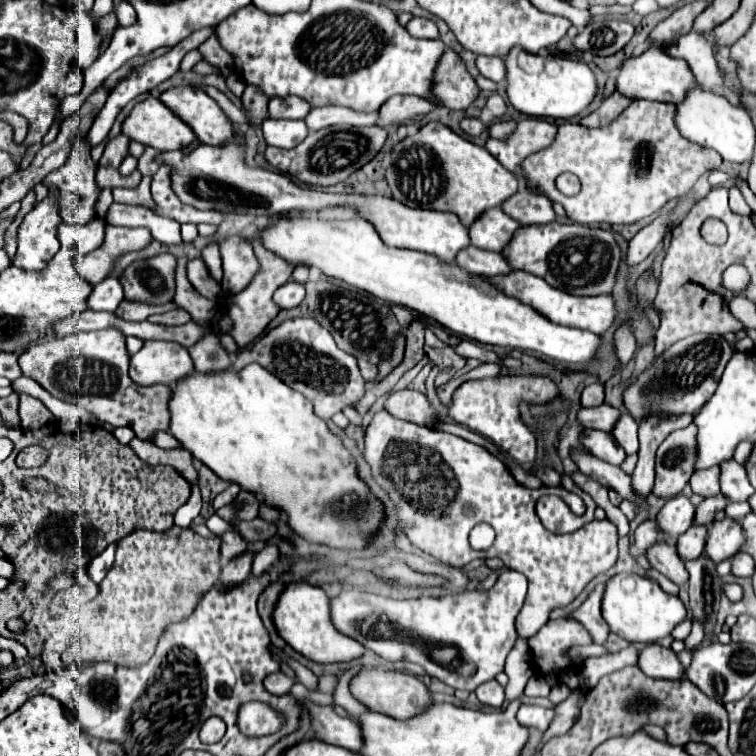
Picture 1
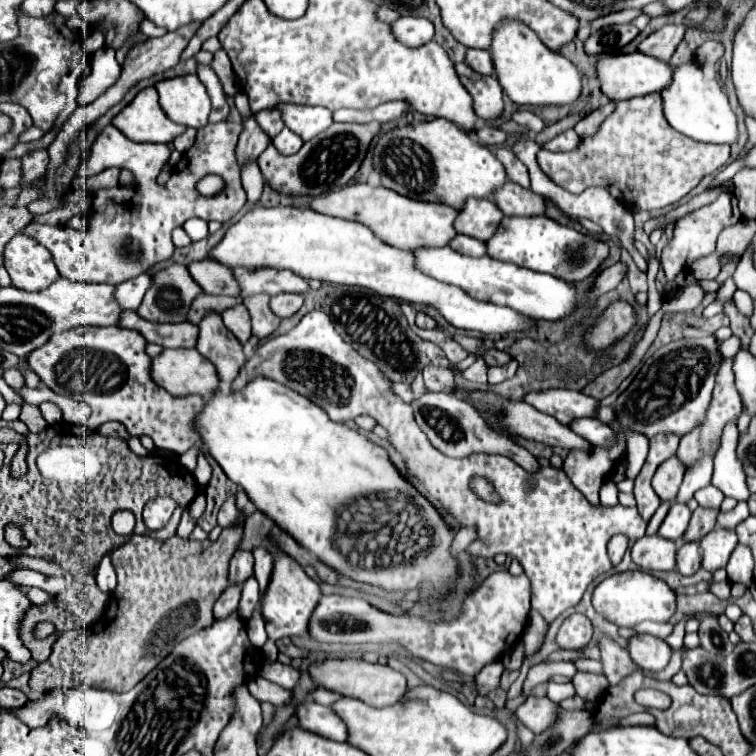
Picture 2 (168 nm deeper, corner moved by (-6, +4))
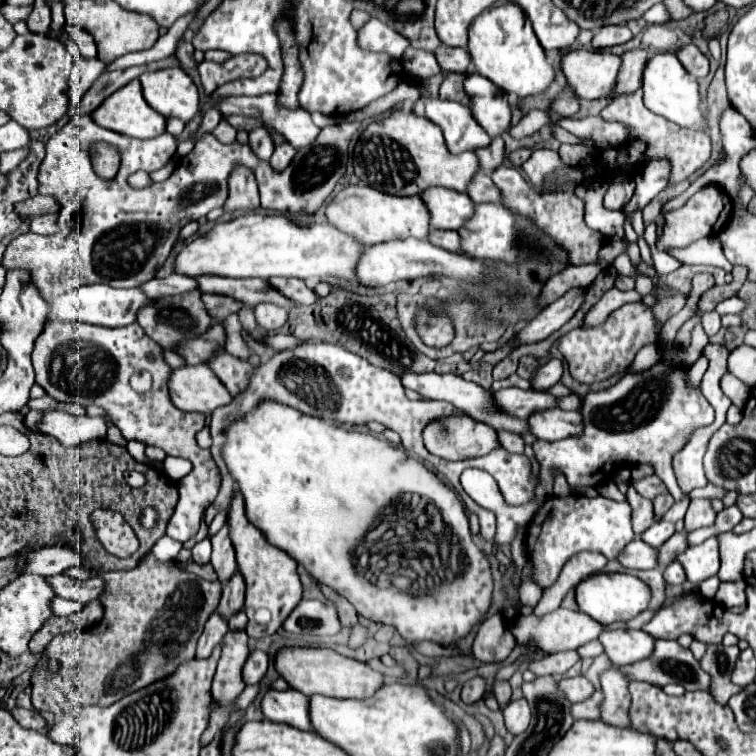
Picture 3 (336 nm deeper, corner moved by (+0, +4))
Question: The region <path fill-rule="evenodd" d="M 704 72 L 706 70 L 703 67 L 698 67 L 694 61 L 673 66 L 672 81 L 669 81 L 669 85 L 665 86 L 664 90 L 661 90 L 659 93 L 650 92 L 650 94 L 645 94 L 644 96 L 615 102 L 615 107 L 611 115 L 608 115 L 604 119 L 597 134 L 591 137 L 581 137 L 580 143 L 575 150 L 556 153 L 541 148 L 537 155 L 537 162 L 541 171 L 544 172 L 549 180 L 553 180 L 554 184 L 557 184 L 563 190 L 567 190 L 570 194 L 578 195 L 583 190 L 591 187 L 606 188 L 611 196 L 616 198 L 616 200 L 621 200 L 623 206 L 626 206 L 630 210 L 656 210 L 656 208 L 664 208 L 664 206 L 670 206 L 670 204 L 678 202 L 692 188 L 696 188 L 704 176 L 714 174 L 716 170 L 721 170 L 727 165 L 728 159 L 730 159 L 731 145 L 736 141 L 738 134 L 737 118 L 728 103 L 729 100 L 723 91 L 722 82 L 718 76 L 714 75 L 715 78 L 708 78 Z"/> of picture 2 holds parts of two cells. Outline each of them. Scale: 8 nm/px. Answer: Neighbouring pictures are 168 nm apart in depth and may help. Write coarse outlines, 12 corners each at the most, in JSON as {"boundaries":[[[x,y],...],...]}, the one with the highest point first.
{"boundaries":[[[673,66],[664,118],[694,140],[732,145],[736,115],[718,76]],[[658,92],[615,102],[541,171],[630,210],[678,202],[731,145],[684,136]]]}

